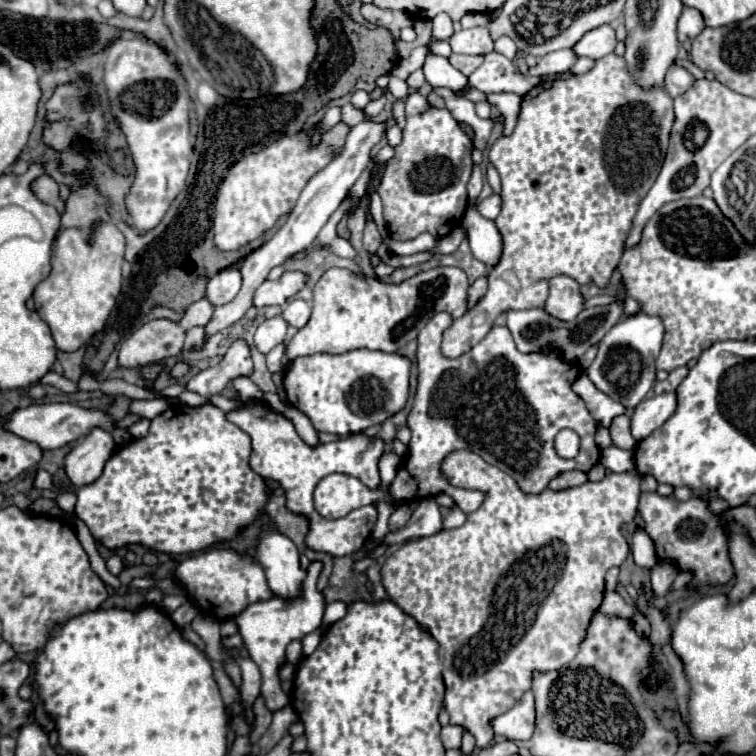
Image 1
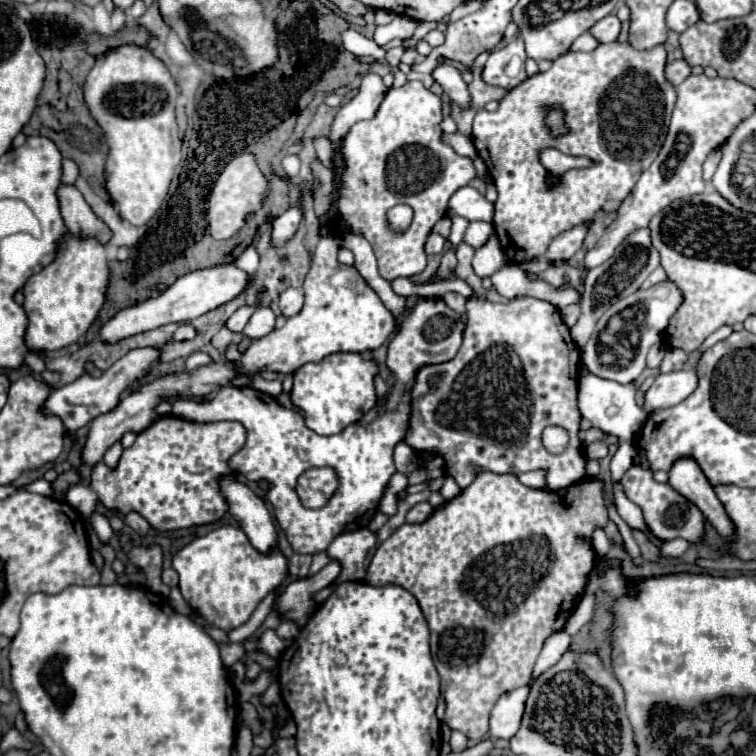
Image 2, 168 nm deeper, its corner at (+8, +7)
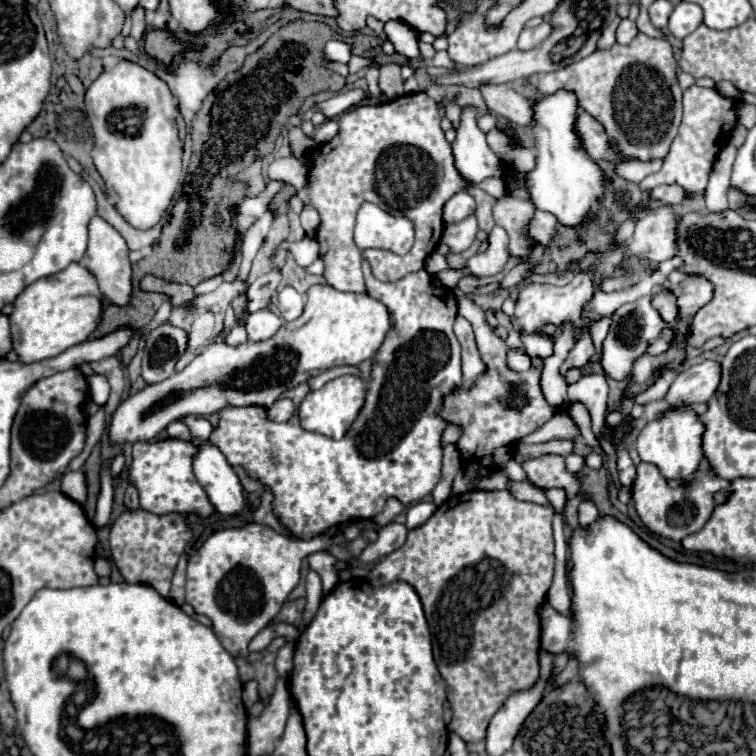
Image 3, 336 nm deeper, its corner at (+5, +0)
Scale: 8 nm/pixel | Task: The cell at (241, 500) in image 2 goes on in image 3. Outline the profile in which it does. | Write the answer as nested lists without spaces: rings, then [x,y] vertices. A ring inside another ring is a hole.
[[[175,420],[167,426],[169,430],[169,436],[171,438],[177,438],[177,440],[183,440],[187,444],[191,444],[195,448],[195,454],[191,456],[191,464],[193,464],[193,474],[197,478],[197,482],[201,484],[201,488],[207,492],[209,496],[209,502],[221,512],[221,514],[237,514],[243,510],[245,506],[245,498],[243,498],[243,488],[241,488],[241,482],[235,474],[235,470],[231,468],[231,464],[227,464],[227,458],[223,456],[223,452],[219,452],[219,448],[215,444],[211,444],[209,440],[201,440],[201,438],[195,438],[189,430],[189,426],[181,420]]]

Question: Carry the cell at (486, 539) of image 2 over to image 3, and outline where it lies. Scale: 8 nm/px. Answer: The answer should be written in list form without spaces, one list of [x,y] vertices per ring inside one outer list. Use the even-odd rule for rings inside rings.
[[[471,490],[465,494],[457,494],[451,496],[445,504],[441,504],[435,514],[419,528],[409,532],[407,542],[391,552],[389,556],[385,556],[383,560],[379,560],[375,564],[375,568],[369,572],[369,584],[371,586],[385,586],[391,582],[407,582],[411,584],[421,602],[423,602],[423,610],[431,628],[431,638],[433,638],[433,656],[437,662],[437,668],[447,684],[447,700],[451,704],[453,710],[453,720],[449,724],[449,730],[455,732],[459,738],[463,738],[465,742],[481,742],[485,738],[485,730],[487,724],[491,720],[491,716],[503,706],[503,702],[513,694],[513,692],[521,692],[521,690],[529,690],[535,686],[535,682],[539,680],[539,632],[541,632],[541,622],[539,622],[539,606],[543,604],[543,598],[547,596],[551,582],[553,582],[553,566],[555,566],[555,554],[553,554],[553,530],[551,530],[551,520],[553,514],[549,512],[549,504],[533,504],[533,502],[521,502],[515,500],[511,496],[511,492],[507,490]]]

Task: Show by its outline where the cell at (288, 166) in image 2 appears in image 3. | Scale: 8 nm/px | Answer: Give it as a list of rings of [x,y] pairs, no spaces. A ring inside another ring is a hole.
[[[269,182],[269,184],[265,186],[267,192],[261,192],[261,194],[257,194],[257,196],[247,196],[247,198],[243,198],[243,200],[239,202],[237,214],[235,214],[239,226],[247,230],[253,222],[257,222],[257,220],[267,212],[269,202],[273,200],[273,196],[279,192],[281,186],[283,186],[283,182]]]

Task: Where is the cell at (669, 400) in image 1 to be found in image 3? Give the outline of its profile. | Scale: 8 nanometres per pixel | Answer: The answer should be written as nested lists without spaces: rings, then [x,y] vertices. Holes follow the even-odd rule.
[[[703,360],[697,366],[687,368],[677,376],[669,392],[665,394],[665,402],[673,404],[677,400],[687,400],[693,404],[709,402],[719,386],[719,362]]]

